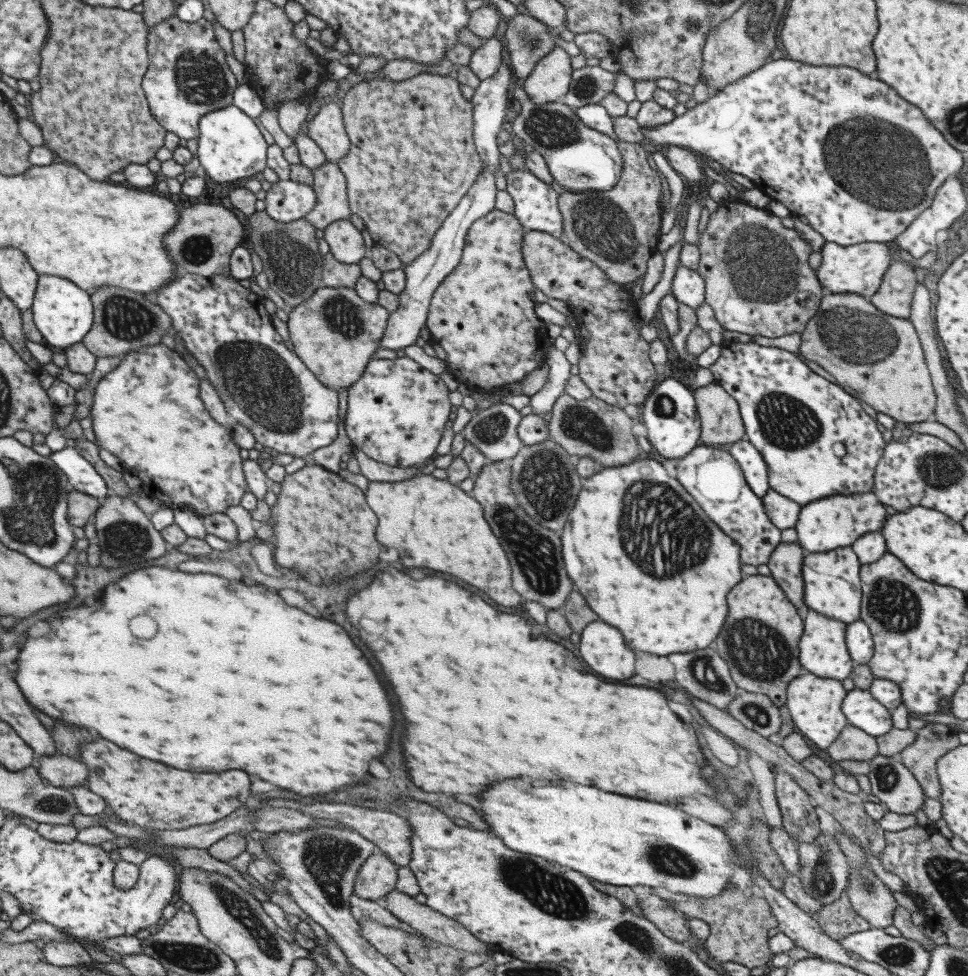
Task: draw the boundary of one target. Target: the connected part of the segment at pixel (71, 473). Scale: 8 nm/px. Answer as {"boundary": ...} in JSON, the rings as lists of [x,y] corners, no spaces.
{"boundary":[[[64,447],[52,452],[47,458],[51,459],[54,466],[68,478],[73,489],[96,499],[105,498],[111,493],[96,468],[93,468],[75,448]]]}

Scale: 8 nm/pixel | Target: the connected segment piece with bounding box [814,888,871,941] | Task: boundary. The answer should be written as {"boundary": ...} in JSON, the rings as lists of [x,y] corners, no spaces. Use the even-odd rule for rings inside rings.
{"boundary":[[[845,888],[833,902],[822,905],[814,919],[821,925],[822,931],[829,938],[839,941],[847,934],[869,930],[870,924],[861,918],[851,906]]]}

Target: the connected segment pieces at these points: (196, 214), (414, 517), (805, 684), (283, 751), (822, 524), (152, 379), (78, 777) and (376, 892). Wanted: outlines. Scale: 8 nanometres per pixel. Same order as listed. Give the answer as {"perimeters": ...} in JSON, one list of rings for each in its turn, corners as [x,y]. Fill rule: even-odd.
{"perimeters":[[[[197,204],[179,208],[174,228],[164,234],[165,248],[176,268],[205,278],[214,274],[229,274],[231,251],[242,241],[244,226],[232,211],[214,204]]],[[[421,474],[401,482],[368,481],[364,499],[378,519],[374,538],[385,548],[395,548],[403,566],[451,574],[483,590],[501,606],[523,602],[520,594],[511,588],[509,562],[483,520],[481,506],[457,484]]],[[[805,672],[788,682],[786,701],[782,708],[788,711],[795,728],[806,740],[813,742],[817,748],[825,750],[847,725],[846,718],[840,709],[845,695],[846,691],[840,680],[821,678]]],[[[159,566],[132,571],[117,582],[107,584],[101,598],[97,600],[97,606],[81,606],[59,612],[57,618],[51,620],[51,630],[45,636],[27,638],[17,656],[17,664],[19,670],[15,674],[15,680],[23,696],[33,708],[39,708],[51,718],[83,728],[93,728],[99,736],[117,744],[119,748],[173,768],[189,772],[223,772],[229,768],[237,768],[299,796],[327,794],[339,786],[353,786],[361,782],[367,774],[369,762],[379,760],[383,752],[387,752],[391,730],[395,726],[393,702],[389,698],[389,692],[385,690],[361,650],[351,644],[345,630],[329,620],[319,620],[287,606],[265,586],[245,586],[209,573],[183,574],[177,569],[169,570]]],[[[872,490],[854,495],[837,493],[808,502],[800,507],[800,514],[793,527],[797,532],[797,546],[806,553],[828,552],[850,546],[865,533],[873,533],[883,527],[887,516],[883,505]]],[[[161,343],[142,346],[124,354],[119,364],[97,382],[89,417],[97,445],[114,454],[123,469],[139,478],[145,490],[149,490],[150,484],[162,506],[188,508],[202,518],[239,504],[246,482],[238,453],[240,448],[231,440],[230,430],[205,412],[197,398],[199,383],[195,373],[173,349]]],[[[61,753],[41,755],[38,758],[39,766],[36,768],[38,775],[48,783],[61,789],[77,788],[86,781],[87,768]]],[[[380,851],[370,854],[359,866],[354,890],[359,898],[380,901],[395,886],[397,865]]]]}

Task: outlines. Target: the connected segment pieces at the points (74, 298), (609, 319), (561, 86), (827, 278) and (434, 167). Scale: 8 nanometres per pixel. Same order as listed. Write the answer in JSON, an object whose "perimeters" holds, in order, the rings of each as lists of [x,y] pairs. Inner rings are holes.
{"perimeters":[[[[38,275],[30,309],[35,328],[43,337],[43,343],[60,351],[81,342],[93,321],[90,292],[81,290],[69,280],[58,276]]],[[[524,231],[521,241],[521,254],[527,267],[534,288],[541,290],[548,298],[562,300],[575,317],[577,327],[583,327],[589,332],[590,339],[580,343],[581,356],[577,361],[577,376],[587,385],[593,397],[623,408],[627,404],[641,406],[645,397],[657,384],[657,370],[648,357],[648,343],[642,339],[633,325],[638,321],[636,301],[625,285],[617,284],[590,260],[579,256],[572,248],[565,246],[559,239],[553,238],[546,232]]],[[[556,46],[539,59],[524,80],[522,90],[533,104],[557,103],[567,91],[572,69],[565,50]]],[[[834,242],[823,243],[821,264],[817,267],[816,277],[822,288],[829,289],[831,294],[854,292],[862,297],[871,296],[880,285],[884,272],[890,265],[889,248],[884,243],[859,243],[841,246]]],[[[421,73],[399,82],[389,81],[383,77],[381,80],[369,80],[365,84],[356,84],[345,93],[341,104],[341,120],[350,147],[347,154],[335,162],[339,167],[339,172],[345,178],[345,188],[350,212],[357,214],[363,220],[364,228],[370,234],[373,243],[381,245],[383,248],[393,252],[403,264],[415,260],[420,254],[430,247],[430,242],[435,231],[441,226],[443,219],[461,202],[460,198],[469,190],[477,176],[481,174],[482,162],[475,150],[472,139],[471,104],[463,99],[461,90],[457,86],[456,80],[448,76],[433,76]]]]}

